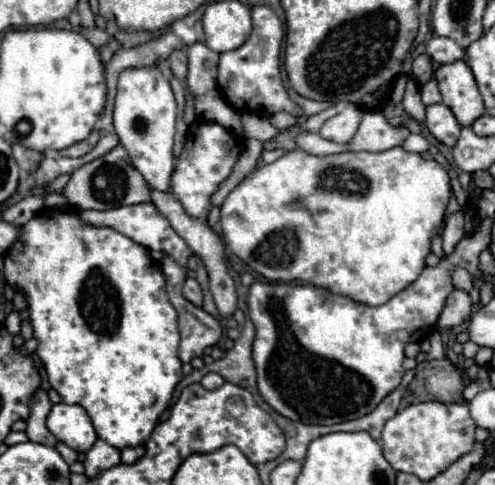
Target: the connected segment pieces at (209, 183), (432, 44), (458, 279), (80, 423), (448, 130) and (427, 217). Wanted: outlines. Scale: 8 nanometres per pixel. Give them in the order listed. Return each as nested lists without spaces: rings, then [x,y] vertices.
[[[195,122],[189,128],[187,144],[181,156],[177,158],[175,174],[171,178],[173,194],[181,200],[187,214],[195,218],[207,218],[211,212],[211,196],[217,192],[219,184],[233,172],[233,166],[239,160],[239,146],[233,138],[233,132],[219,126],[219,124],[203,124]]]
[[[433,36],[427,42],[427,50],[425,50],[435,62],[439,64],[449,64],[455,60],[461,60],[465,56],[463,48],[459,48],[451,38],[441,38],[441,36]]]
[[[459,268],[459,270],[453,272],[453,284],[457,288],[463,288],[465,292],[471,292],[473,290],[473,280],[471,280],[471,276],[463,268]]]
[[[55,404],[47,416],[47,428],[59,442],[65,442],[77,452],[89,452],[97,440],[91,418],[77,404]]]
[[[433,104],[427,108],[427,120],[425,120],[429,132],[443,142],[445,146],[455,146],[459,140],[461,126],[457,124],[453,112],[445,104]]]
[[[401,146],[377,154],[341,152],[331,156],[315,156],[295,148],[243,178],[223,202],[219,224],[227,248],[259,276],[271,282],[305,282],[361,304],[379,306],[423,272],[431,236],[443,228],[449,198],[447,170]]]

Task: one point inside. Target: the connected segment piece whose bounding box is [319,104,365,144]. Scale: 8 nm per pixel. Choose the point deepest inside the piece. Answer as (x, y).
(341, 128)

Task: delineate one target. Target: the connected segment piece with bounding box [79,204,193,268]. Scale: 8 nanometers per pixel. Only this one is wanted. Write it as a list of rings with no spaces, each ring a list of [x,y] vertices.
[[[133,204],[133,206],[123,206],[123,208],[115,208],[115,210],[105,210],[105,212],[97,212],[97,210],[83,210],[81,214],[81,220],[87,222],[87,224],[93,224],[93,226],[111,226],[115,228],[117,232],[129,236],[133,242],[137,244],[143,244],[147,248],[153,248],[153,250],[161,250],[161,252],[167,252],[179,266],[187,266],[187,260],[189,256],[193,254],[191,248],[187,246],[187,242],[171,228],[169,220],[155,208],[155,204]]]

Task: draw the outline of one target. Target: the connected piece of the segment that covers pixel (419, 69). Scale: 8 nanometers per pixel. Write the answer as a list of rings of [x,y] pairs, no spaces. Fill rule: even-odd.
[[[421,54],[413,60],[413,78],[421,84],[425,84],[427,80],[433,78],[433,66],[431,66],[431,58],[427,54]]]

